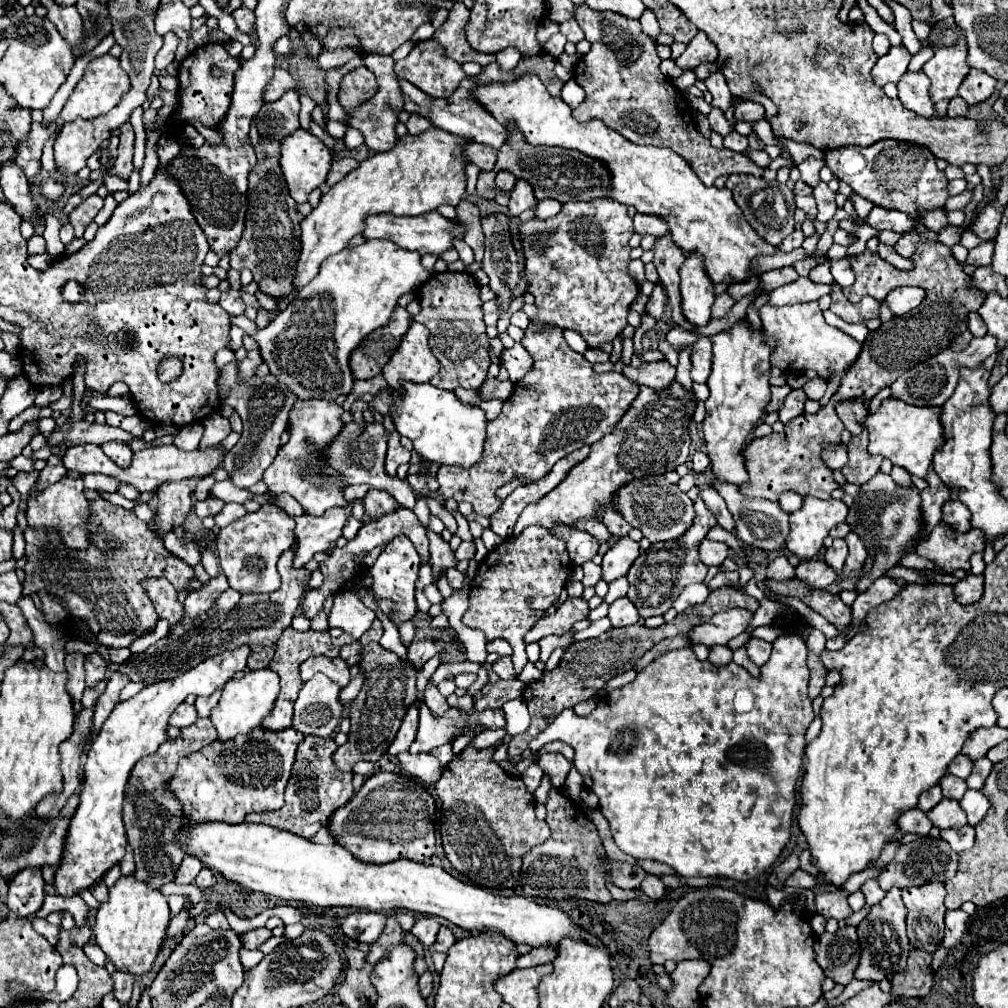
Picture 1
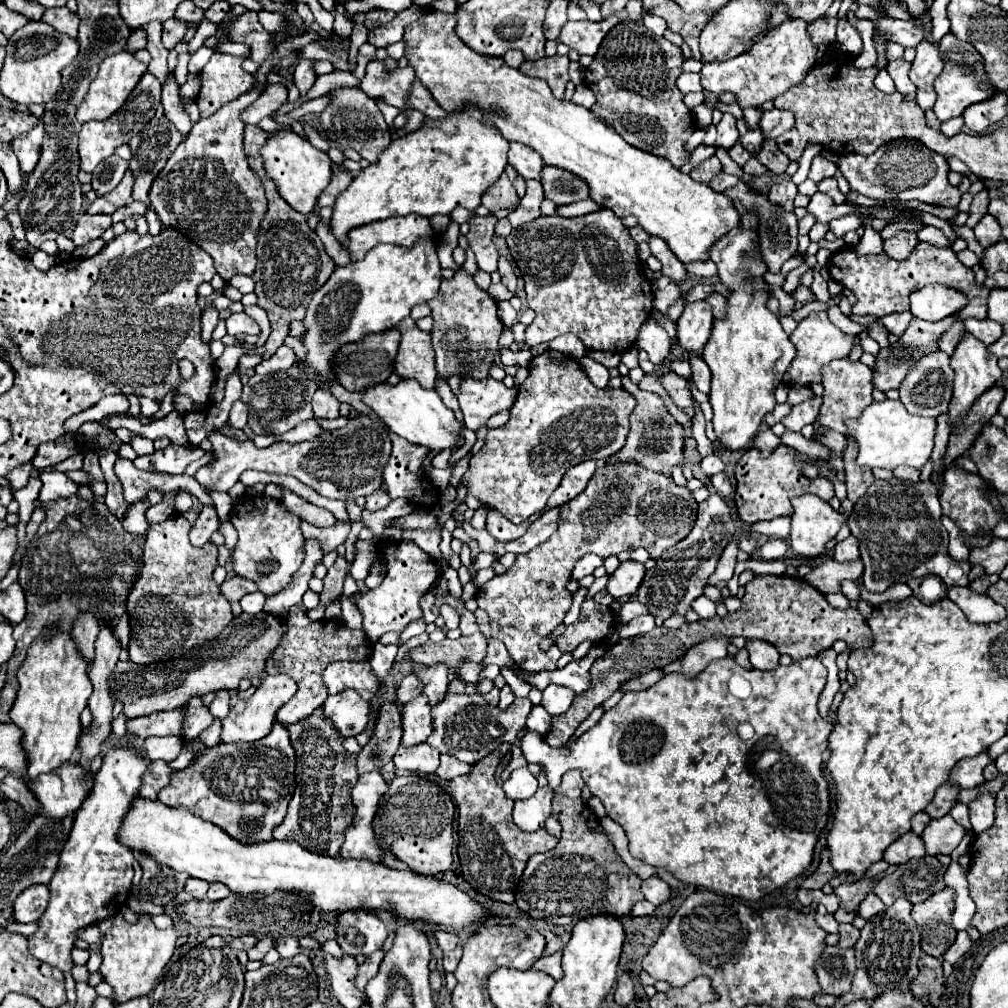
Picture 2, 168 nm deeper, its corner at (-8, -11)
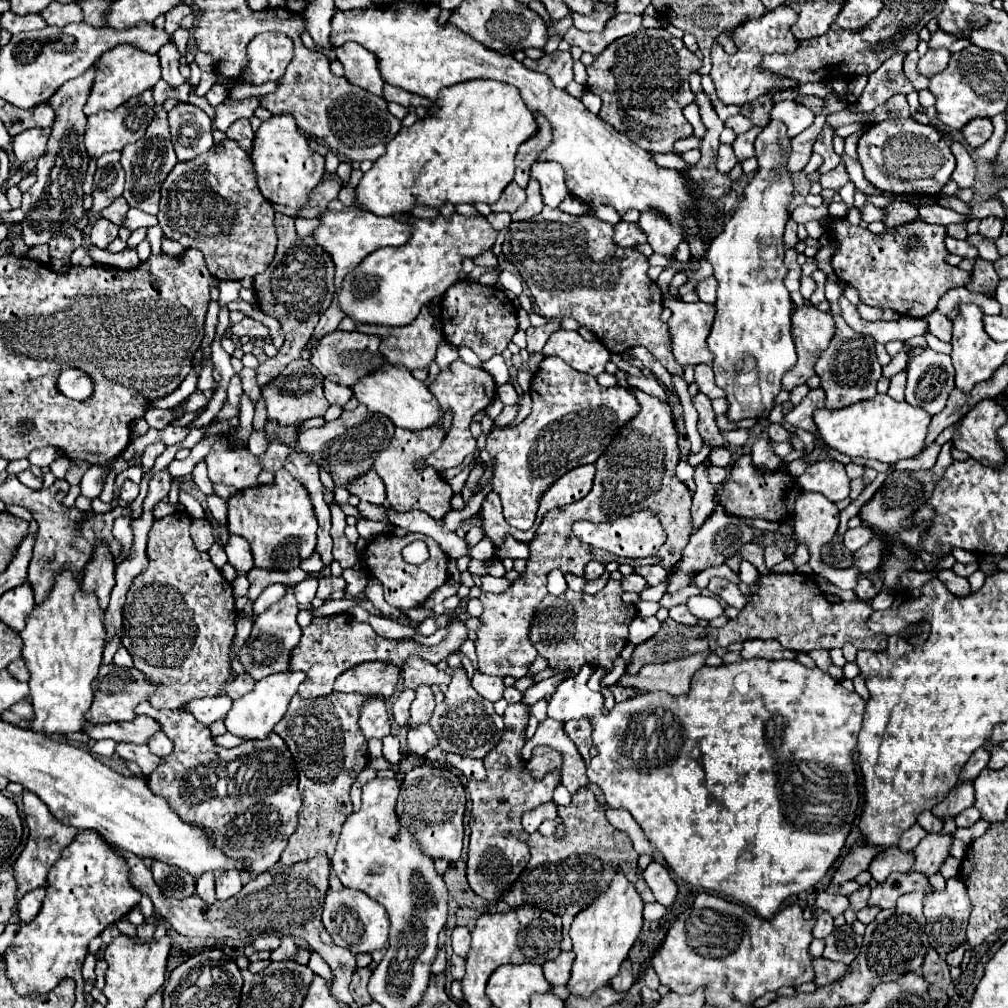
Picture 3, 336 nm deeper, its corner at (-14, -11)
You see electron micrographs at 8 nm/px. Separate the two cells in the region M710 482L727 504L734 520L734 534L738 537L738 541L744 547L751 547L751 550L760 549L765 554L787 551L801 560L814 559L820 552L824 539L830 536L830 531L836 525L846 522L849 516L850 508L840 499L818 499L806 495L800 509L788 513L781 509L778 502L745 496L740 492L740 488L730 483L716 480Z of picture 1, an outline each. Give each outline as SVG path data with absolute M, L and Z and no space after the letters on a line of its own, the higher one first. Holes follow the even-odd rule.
M711 480L710 482L725 500L734 520L734 534L736 534L742 546L751 547L751 550L760 549L765 554L779 554L785 551L790 528L790 513L788 511L781 509L781 505L778 502L745 496L740 492L740 488L732 486L730 483L716 480Z
M804 496L800 509L790 513L785 551L801 560L816 558L830 531L846 522L849 509L840 499Z

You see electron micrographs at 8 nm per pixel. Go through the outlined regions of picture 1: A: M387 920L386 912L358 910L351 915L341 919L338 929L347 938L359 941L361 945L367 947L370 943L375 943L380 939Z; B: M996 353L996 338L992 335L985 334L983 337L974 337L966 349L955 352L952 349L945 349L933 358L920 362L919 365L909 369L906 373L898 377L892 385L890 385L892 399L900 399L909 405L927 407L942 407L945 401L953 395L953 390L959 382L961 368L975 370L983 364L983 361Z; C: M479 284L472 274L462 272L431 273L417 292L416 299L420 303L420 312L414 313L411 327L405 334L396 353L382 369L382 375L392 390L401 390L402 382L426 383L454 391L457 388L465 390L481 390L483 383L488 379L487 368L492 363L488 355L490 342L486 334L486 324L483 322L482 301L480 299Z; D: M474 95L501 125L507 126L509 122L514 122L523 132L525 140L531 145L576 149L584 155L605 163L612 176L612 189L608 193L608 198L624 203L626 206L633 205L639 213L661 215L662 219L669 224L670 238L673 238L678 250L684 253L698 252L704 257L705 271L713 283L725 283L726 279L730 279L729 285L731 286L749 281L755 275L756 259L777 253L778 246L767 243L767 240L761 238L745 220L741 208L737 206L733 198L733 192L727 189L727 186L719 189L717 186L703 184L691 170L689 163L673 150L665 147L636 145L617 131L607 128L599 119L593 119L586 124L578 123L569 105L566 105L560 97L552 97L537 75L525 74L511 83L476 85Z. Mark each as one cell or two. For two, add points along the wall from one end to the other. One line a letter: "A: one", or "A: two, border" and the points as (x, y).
A: one
B: one
C: two, border (412, 321), (419, 322), (428, 331), (430, 351), (438, 360), (438, 371), (429, 381)
D: one

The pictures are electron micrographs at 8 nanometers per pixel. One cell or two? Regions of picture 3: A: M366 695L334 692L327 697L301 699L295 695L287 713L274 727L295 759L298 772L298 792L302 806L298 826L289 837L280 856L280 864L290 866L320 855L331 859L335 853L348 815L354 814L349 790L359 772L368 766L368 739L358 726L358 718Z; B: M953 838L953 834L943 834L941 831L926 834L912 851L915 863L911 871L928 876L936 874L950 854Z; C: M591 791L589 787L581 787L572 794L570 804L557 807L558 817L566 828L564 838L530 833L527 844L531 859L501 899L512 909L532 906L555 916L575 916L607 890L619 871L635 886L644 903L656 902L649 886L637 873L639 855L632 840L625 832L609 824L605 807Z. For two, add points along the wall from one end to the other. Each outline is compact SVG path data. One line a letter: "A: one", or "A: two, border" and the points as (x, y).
A: one
B: one
C: one

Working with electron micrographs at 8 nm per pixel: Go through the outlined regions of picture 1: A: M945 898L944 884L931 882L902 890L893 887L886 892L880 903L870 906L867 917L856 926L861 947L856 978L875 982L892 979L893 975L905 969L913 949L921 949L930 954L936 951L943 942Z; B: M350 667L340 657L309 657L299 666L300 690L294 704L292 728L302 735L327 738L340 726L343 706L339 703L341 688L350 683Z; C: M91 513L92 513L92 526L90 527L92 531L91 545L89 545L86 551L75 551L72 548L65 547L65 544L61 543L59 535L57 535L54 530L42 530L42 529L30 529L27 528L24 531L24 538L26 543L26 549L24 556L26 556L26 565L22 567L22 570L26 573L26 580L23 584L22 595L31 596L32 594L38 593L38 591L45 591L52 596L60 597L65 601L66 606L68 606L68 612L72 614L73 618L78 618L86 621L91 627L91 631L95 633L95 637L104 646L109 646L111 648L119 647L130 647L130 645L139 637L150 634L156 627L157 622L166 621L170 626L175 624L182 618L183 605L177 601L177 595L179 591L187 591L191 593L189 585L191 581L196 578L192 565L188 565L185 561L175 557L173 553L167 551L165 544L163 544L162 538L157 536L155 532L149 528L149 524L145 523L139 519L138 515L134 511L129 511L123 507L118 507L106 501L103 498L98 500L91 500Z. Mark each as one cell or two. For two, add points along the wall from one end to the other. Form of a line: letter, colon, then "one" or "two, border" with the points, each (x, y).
A: two, border (902, 890), (901, 900), (906, 911), (905, 932), (909, 944), (913, 948)
B: two, border (301, 682), (320, 672), (324, 673), (341, 687)
C: two, border (178, 591), (163, 576), (149, 578), (143, 582), (143, 587), (159, 620)

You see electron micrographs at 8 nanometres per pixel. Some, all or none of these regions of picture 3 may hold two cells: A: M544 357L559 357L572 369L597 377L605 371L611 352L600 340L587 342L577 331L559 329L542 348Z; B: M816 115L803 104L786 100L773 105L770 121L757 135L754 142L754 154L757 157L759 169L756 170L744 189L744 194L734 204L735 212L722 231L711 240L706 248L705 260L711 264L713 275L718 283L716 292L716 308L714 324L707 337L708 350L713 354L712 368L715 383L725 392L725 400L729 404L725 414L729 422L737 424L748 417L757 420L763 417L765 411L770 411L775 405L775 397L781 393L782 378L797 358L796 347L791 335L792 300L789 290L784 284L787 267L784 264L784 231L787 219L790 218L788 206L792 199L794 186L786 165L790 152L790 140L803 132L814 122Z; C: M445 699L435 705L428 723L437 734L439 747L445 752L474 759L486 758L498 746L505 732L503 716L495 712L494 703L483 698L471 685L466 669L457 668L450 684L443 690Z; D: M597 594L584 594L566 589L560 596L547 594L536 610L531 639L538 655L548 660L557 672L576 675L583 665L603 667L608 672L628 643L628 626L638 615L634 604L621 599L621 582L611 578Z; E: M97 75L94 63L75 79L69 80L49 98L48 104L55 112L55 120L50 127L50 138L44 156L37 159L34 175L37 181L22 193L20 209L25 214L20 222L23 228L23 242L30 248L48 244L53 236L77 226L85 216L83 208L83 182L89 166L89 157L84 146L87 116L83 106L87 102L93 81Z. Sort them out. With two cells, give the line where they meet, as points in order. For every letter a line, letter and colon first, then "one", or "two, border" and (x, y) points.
A: one
B: two, border (770, 120), (780, 121), (786, 128), (786, 134), (791, 139)
C: one
D: one
E: one

